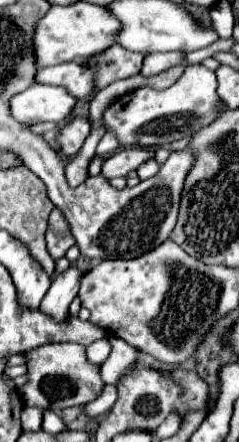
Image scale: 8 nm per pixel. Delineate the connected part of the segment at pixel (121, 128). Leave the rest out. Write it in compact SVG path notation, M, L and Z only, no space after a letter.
M169 51L153 53L145 57L141 75L157 75L161 71L167 71L169 67L184 65L183 77L171 85L169 89L157 91L151 87L141 87L129 95L125 95L121 101L115 101L105 111L105 127L115 131L121 145L141 145L141 147L153 147L153 145L165 145L173 143L177 139L193 137L203 127L211 125L219 113L223 111L223 101L217 95L217 77L215 71L209 71L201 65L189 65L185 63L185 53Z

